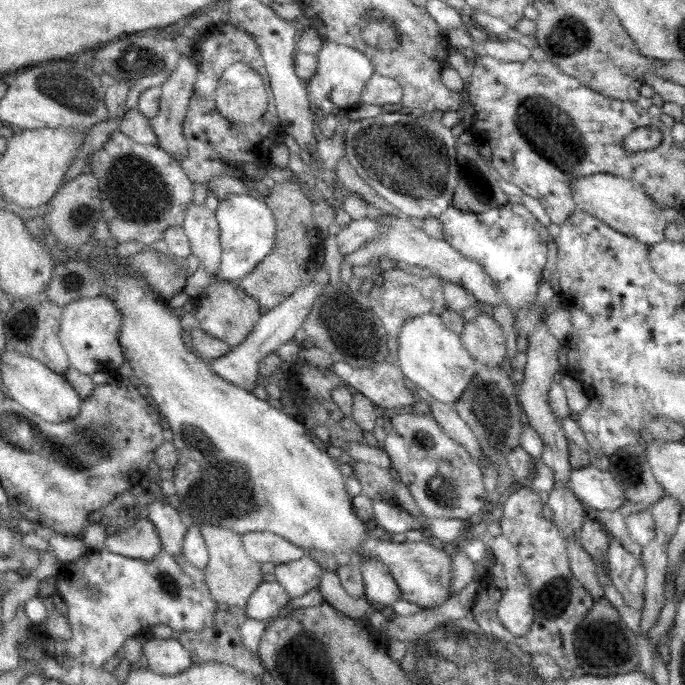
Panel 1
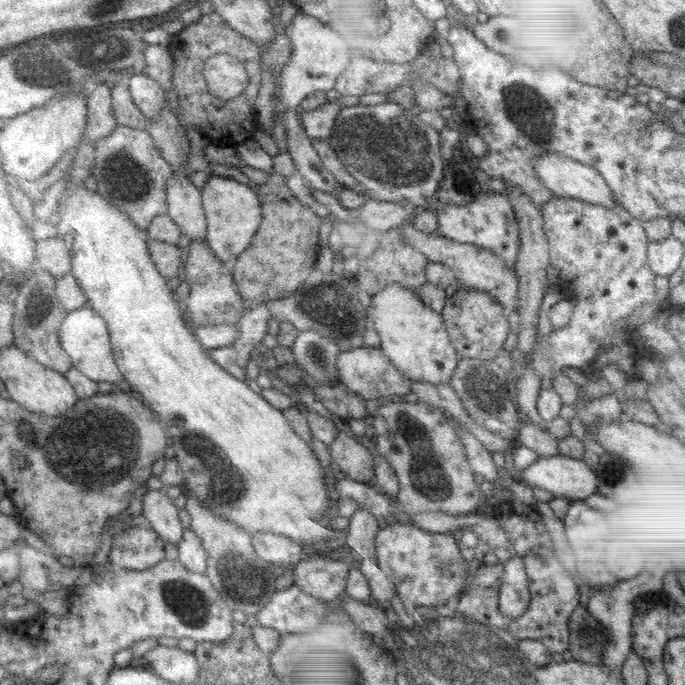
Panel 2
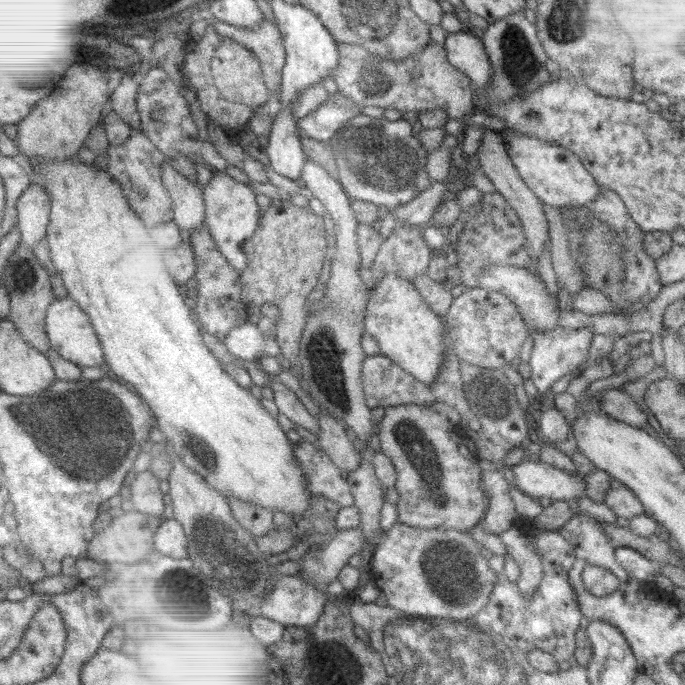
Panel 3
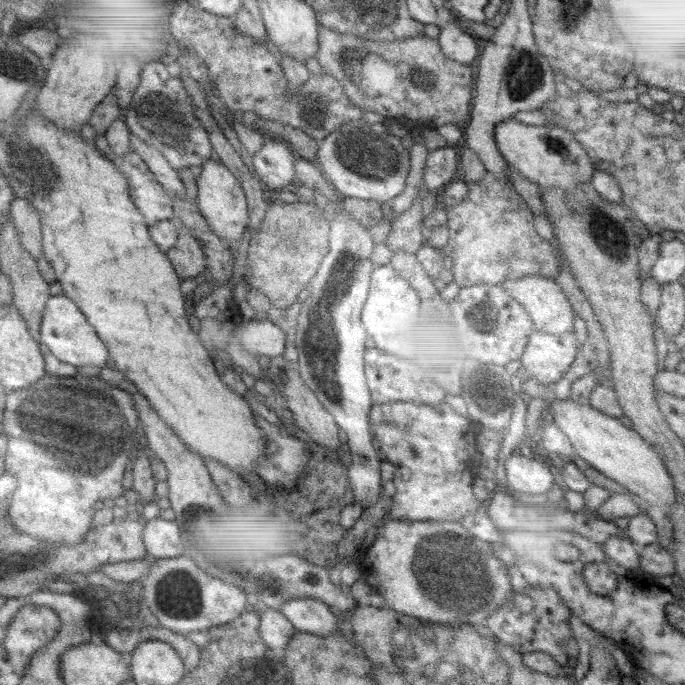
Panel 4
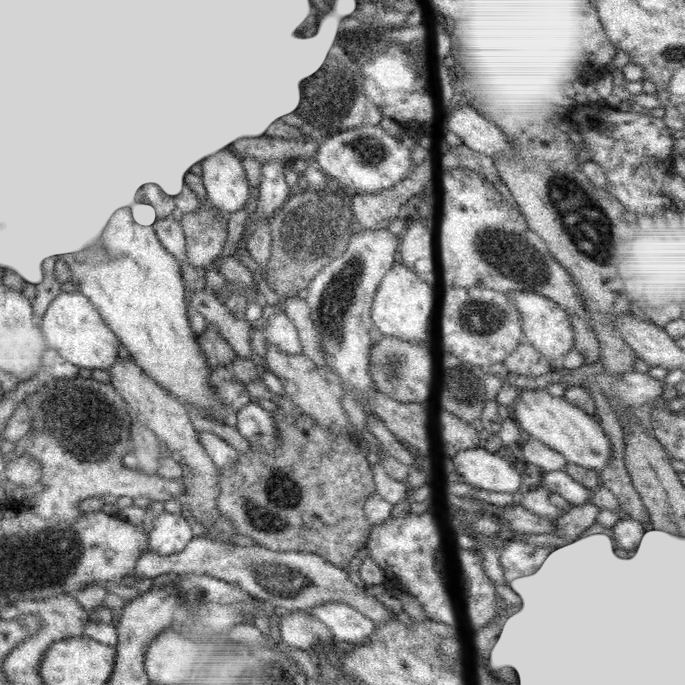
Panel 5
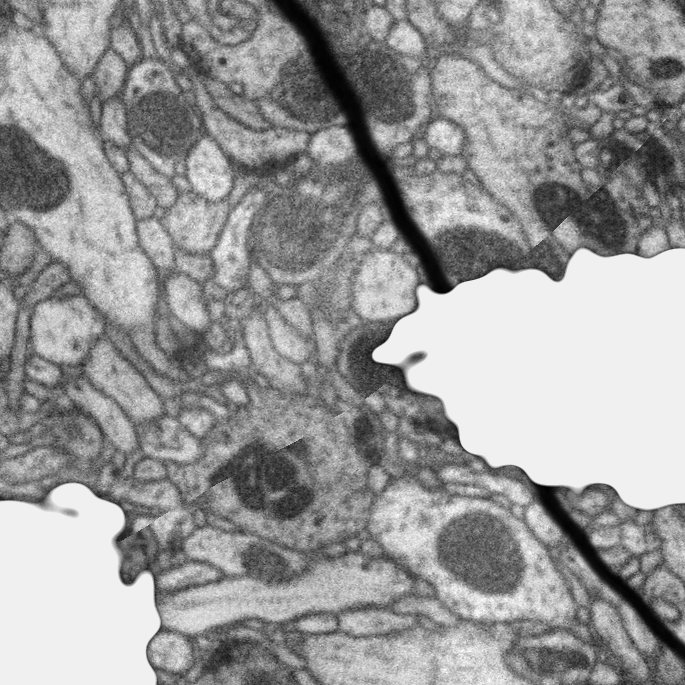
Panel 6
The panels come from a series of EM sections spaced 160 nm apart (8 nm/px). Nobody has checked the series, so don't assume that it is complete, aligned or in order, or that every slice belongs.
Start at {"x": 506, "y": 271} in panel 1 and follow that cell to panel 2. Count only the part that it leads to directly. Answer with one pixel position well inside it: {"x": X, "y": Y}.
{"x": 488, "y": 221}

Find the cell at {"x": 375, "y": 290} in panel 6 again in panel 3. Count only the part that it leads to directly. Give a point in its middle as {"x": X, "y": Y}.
{"x": 407, "y": 332}

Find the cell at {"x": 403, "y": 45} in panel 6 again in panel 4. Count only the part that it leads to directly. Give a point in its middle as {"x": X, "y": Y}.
{"x": 458, "y": 46}

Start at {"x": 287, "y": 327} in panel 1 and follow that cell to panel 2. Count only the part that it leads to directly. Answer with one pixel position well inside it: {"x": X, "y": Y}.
{"x": 251, "y": 326}

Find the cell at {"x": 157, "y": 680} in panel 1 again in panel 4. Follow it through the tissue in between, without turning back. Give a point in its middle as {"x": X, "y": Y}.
{"x": 91, "y": 669}

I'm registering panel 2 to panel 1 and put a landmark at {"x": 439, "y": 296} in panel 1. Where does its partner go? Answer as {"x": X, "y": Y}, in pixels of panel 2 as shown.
{"x": 430, "y": 287}

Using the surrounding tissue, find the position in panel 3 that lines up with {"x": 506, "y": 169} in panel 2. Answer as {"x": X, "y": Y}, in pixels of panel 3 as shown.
{"x": 515, "y": 178}

